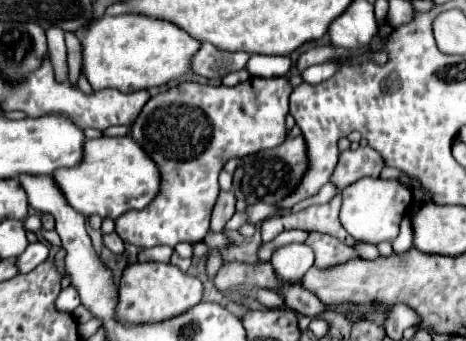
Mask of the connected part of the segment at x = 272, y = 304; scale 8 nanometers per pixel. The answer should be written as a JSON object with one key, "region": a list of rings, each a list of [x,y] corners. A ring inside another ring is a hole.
{"region":[[[256,290],[256,300],[264,304],[266,308],[280,308],[284,306],[284,296],[280,292],[268,292],[268,290]]]}

